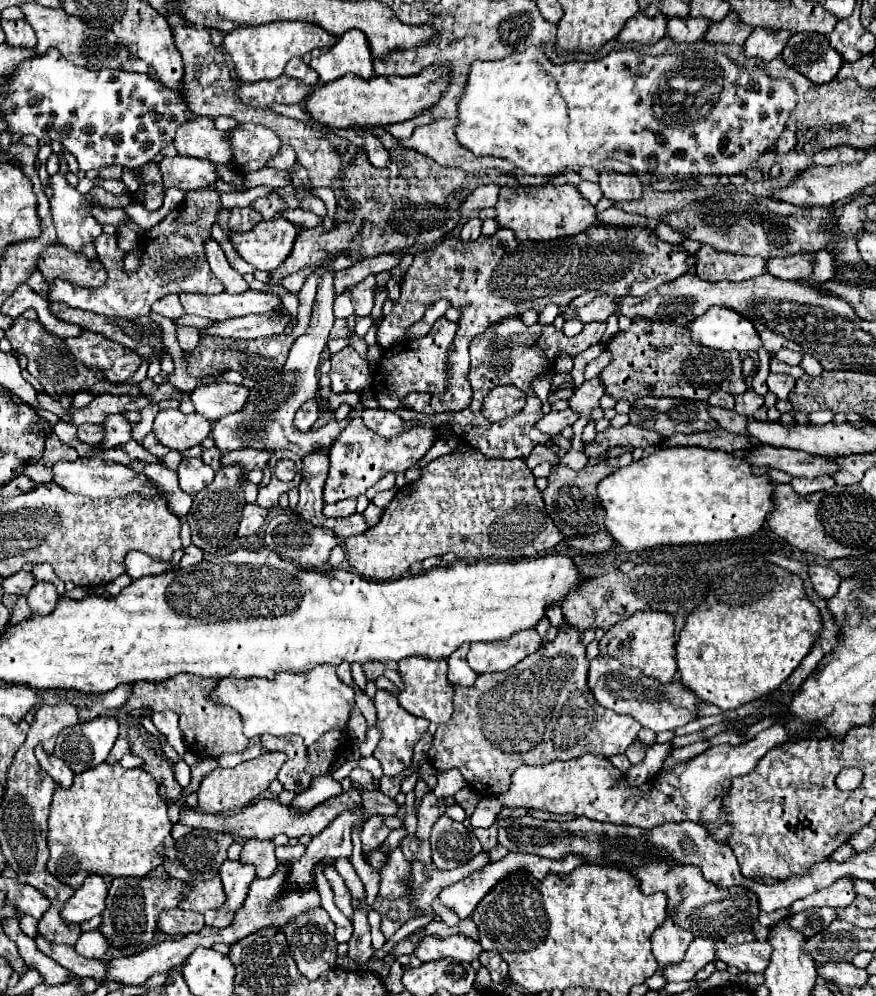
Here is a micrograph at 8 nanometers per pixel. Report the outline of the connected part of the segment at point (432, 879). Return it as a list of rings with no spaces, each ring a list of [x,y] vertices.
[[[481,852],[479,856],[475,856],[471,862],[455,868],[455,870],[449,870],[449,872],[441,872],[437,868],[433,870],[427,870],[421,862],[411,862],[413,864],[413,884],[411,884],[411,894],[409,894],[409,900],[411,900],[411,910],[421,910],[423,916],[431,914],[433,908],[431,908],[431,902],[437,898],[437,894],[449,886],[449,884],[455,884],[457,880],[463,880],[467,878],[473,870],[485,866],[489,862],[487,858],[487,852]]]

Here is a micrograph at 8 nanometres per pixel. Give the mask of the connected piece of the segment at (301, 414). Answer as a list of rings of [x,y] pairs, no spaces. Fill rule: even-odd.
[[[309,400],[309,402],[301,404],[299,410],[297,410],[297,414],[295,414],[295,420],[293,420],[295,428],[301,430],[301,432],[307,432],[315,424],[317,412],[319,412],[319,408],[317,408],[315,400]]]

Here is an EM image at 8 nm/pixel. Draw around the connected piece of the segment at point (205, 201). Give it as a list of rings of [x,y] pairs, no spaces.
[[[215,188],[209,190],[197,190],[187,192],[185,202],[177,206],[173,212],[165,216],[157,226],[147,230],[143,236],[145,242],[145,258],[141,260],[141,268],[135,274],[123,272],[123,258],[125,252],[117,248],[117,236],[105,234],[95,240],[95,250],[98,260],[107,268],[109,278],[99,288],[77,288],[67,280],[55,278],[47,284],[47,300],[49,302],[63,302],[73,308],[89,310],[95,314],[115,316],[115,318],[127,318],[137,320],[139,316],[147,316],[151,312],[151,304],[159,300],[161,296],[173,292],[197,292],[197,294],[217,294],[223,292],[223,284],[215,278],[215,274],[209,268],[207,256],[203,252],[203,240],[207,240],[211,224],[217,220],[217,208],[219,204],[219,192]]]

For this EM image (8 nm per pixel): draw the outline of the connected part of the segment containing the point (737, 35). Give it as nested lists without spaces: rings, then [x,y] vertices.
[[[729,12],[721,22],[715,22],[709,26],[705,40],[711,44],[735,44],[743,46],[745,40],[751,36],[753,28],[743,24],[735,12]]]

